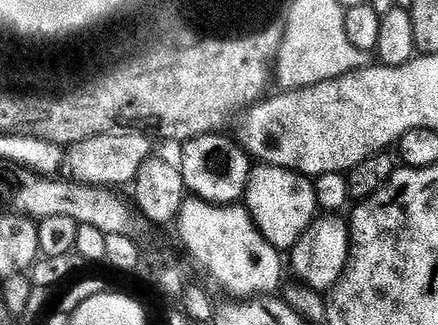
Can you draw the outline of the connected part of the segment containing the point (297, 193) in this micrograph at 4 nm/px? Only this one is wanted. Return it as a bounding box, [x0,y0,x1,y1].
[242,164,318,250]

